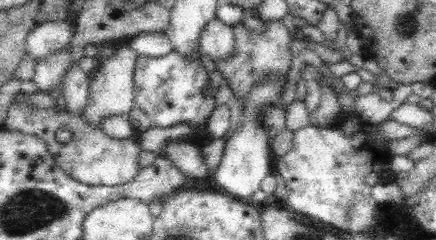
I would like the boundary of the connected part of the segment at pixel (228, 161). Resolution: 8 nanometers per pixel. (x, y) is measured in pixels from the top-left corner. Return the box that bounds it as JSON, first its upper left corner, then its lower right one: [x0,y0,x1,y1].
[212,79,285,202]

